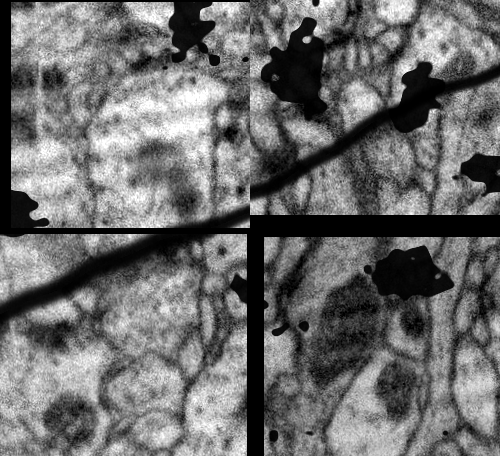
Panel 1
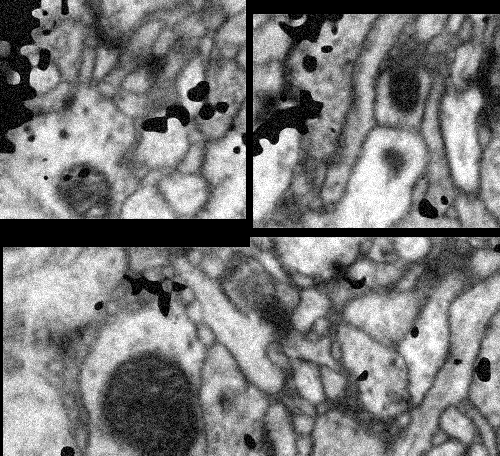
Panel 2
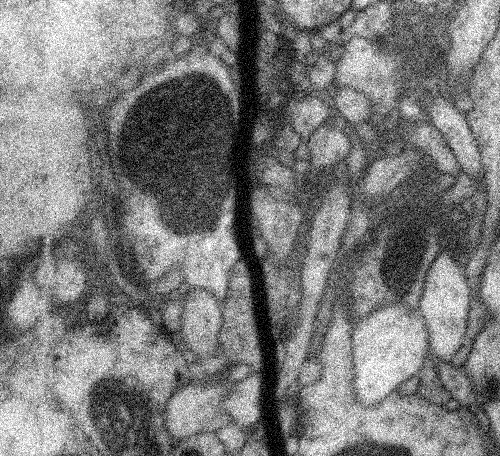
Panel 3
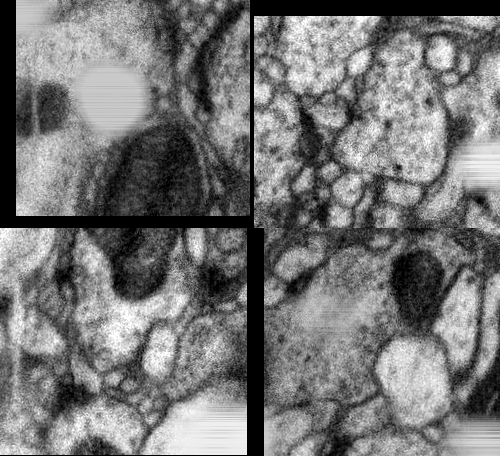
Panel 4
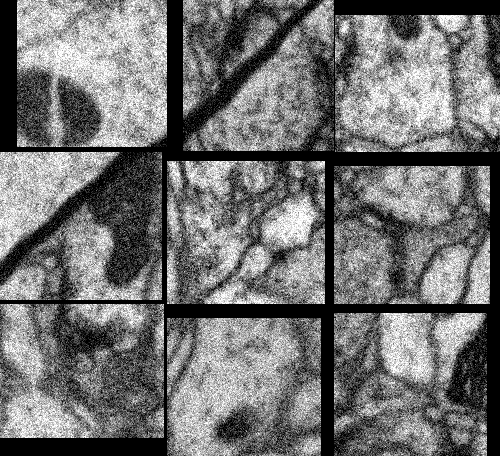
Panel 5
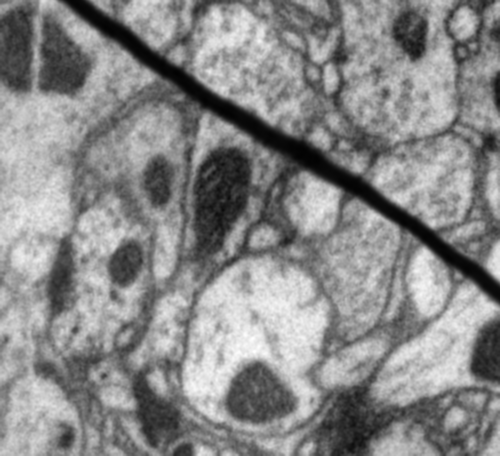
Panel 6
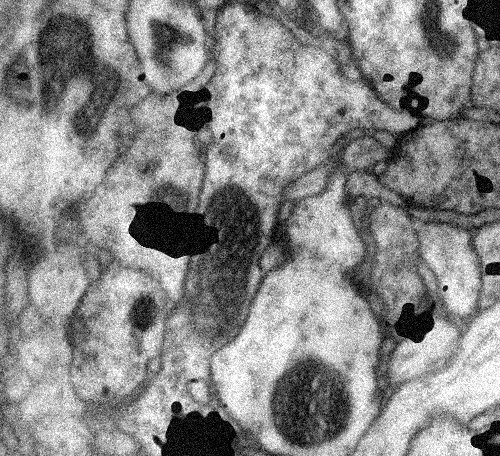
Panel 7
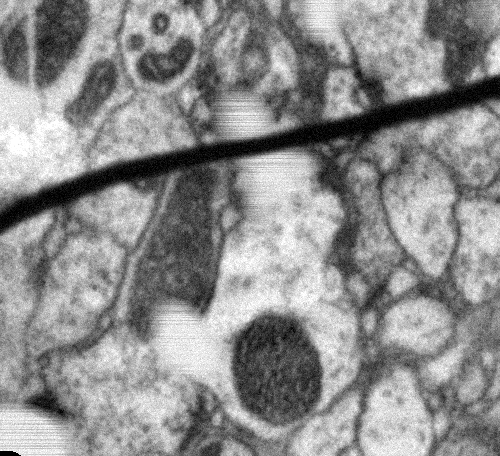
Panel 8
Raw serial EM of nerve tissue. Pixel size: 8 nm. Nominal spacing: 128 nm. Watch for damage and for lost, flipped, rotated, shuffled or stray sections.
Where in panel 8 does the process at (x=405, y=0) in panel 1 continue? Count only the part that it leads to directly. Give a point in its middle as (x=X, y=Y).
(x=499, y=58)

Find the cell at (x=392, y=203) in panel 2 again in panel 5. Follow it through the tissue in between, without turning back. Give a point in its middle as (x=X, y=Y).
(x=405, y=350)

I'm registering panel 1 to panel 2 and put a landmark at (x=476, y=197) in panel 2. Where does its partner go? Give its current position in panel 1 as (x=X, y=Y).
(x=484, y=411)

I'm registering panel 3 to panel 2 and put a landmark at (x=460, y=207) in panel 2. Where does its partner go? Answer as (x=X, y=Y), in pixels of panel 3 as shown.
(x=448, y=403)

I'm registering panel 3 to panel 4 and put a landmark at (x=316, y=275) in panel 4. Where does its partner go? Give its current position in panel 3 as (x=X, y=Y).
(x=296, y=225)

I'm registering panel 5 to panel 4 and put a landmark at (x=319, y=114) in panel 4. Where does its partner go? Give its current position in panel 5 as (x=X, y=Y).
(x=329, y=66)

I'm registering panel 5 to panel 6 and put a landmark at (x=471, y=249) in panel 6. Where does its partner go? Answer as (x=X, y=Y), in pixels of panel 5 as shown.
(x=481, y=240)

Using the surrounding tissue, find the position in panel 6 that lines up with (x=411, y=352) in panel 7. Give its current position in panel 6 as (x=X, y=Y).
(x=383, y=336)

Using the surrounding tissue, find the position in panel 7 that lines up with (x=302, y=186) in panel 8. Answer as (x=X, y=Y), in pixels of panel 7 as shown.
(x=333, y=217)

